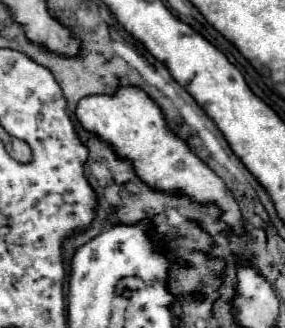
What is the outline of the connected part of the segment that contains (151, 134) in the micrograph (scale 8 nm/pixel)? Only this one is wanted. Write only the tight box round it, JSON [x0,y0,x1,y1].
[77,86,243,234]

